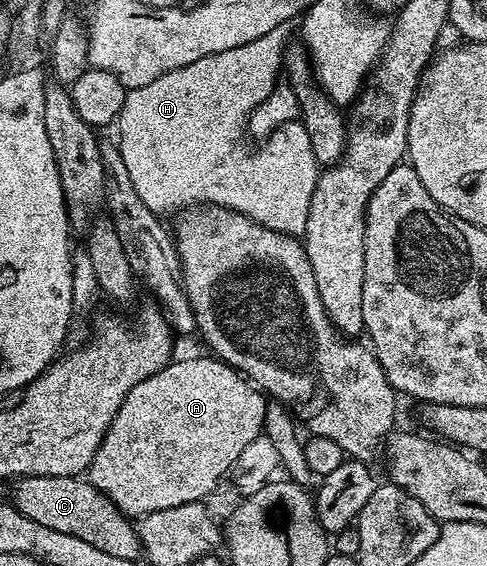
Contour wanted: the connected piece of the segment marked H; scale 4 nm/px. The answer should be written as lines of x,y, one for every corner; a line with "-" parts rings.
282,28
272,30
264,34
264,38
256,38
252,42
244,42
244,46
235,46
232,50
220,50
220,54
208,54
197,62
188,62
188,66
180,66
176,70
168,70
156,78
156,82
148,82
148,86
140,86
127,91
124,98
124,106
120,110
116,121
118,137
116,143
120,150
120,158
124,158
124,166
128,170
128,178
132,178
132,186
136,186
136,194
140,194
140,202
148,206
148,210
159,214
171,212
177,213
183,208
191,206
213,206
216,208
230,208
233,212
244,214
255,220
260,226
271,228
277,232
283,232
289,236
299,238
306,235
306,223
308,222
308,206
312,206
312,190
316,186
320,175
320,165
312,154
312,142
308,142
308,130
304,130
301,119
286,120
278,124
263,140
253,144
248,137
242,136
246,118
252,110
264,103
269,98
274,82
284,68
284,43
282,44

